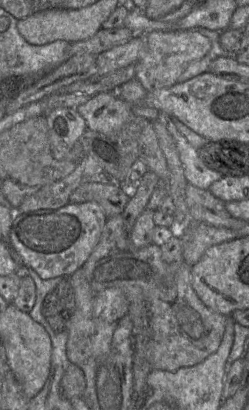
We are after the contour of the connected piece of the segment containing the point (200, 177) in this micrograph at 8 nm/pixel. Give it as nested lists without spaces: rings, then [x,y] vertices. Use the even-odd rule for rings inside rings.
[[[159,112],[158,120],[166,127],[167,131],[175,141],[188,184],[200,189],[209,189],[214,182],[223,177],[221,173],[209,168],[203,162],[198,149],[192,146],[178,131],[172,117]]]

